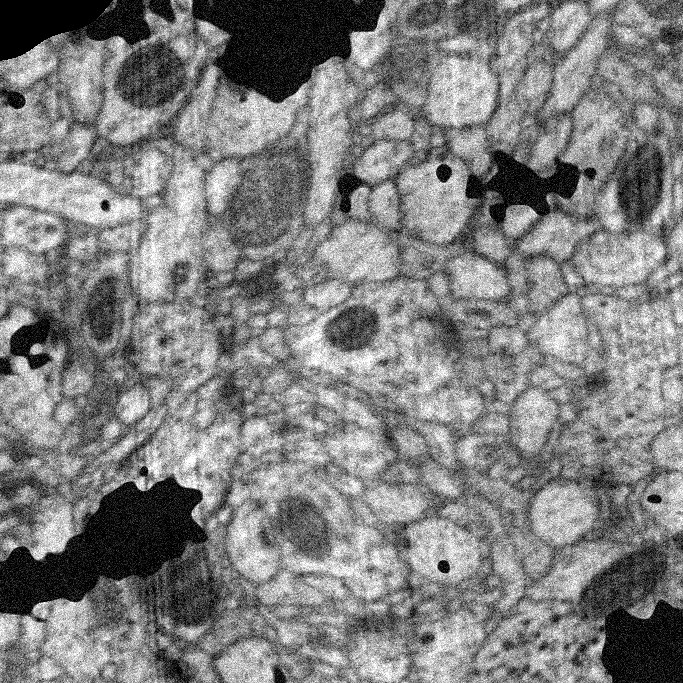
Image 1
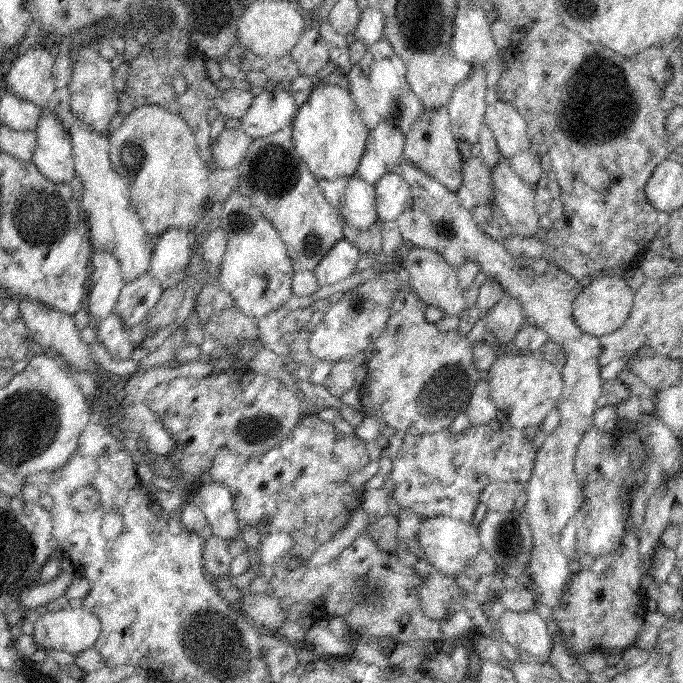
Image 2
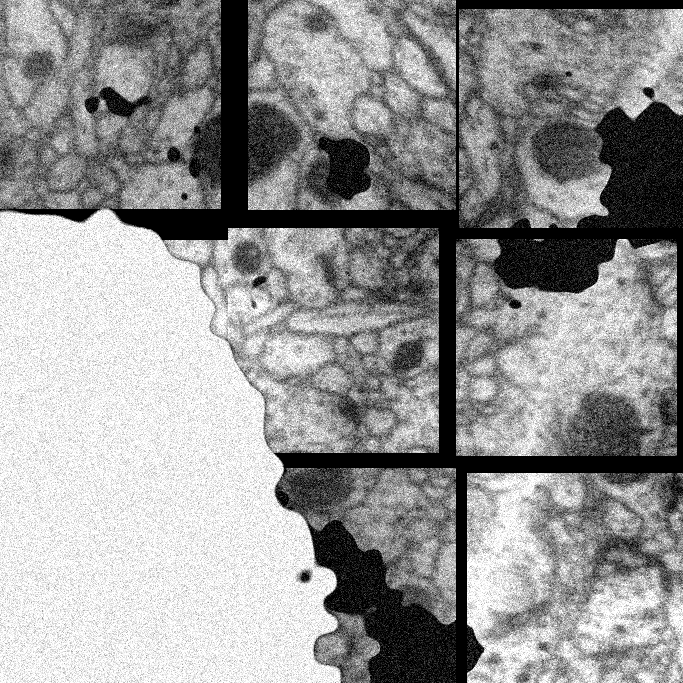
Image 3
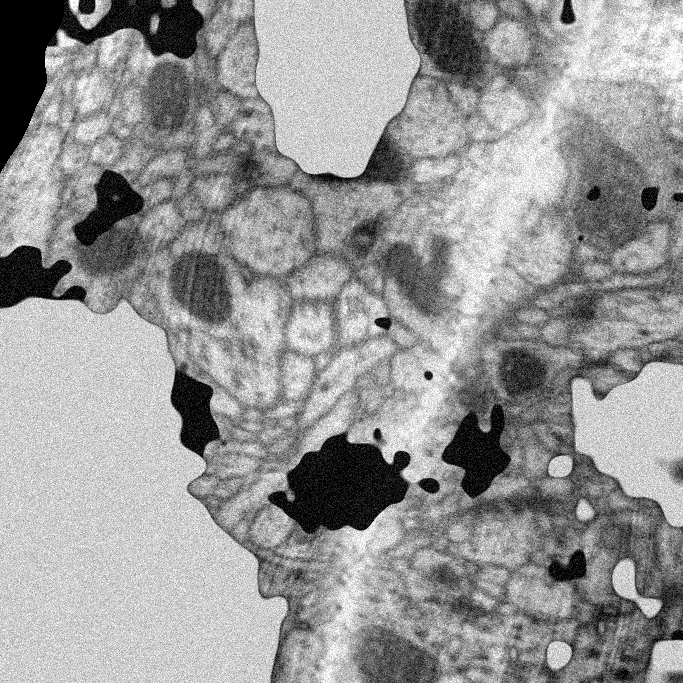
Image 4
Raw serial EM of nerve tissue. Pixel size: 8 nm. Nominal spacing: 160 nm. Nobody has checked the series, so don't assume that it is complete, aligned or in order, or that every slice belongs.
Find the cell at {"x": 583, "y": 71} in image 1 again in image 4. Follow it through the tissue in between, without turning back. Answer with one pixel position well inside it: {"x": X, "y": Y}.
{"x": 159, "y": 228}

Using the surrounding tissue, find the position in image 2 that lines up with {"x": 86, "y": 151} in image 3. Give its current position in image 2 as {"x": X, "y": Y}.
{"x": 323, "y": 30}

